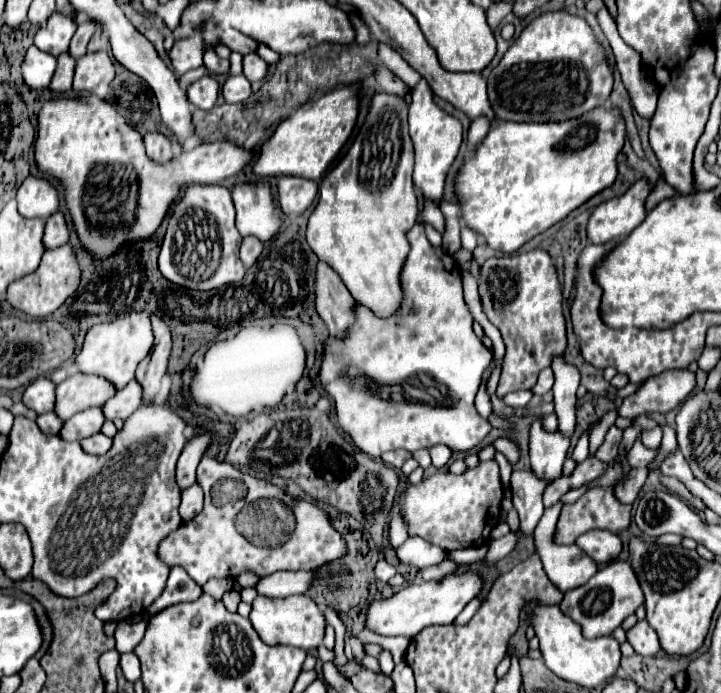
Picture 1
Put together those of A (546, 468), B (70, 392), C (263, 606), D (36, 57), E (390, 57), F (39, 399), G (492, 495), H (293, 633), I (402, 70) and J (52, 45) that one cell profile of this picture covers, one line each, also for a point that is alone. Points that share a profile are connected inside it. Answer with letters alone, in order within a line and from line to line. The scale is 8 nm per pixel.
A
B
C H
D
E I
F
G
J

